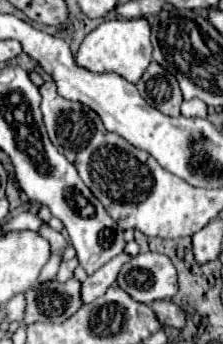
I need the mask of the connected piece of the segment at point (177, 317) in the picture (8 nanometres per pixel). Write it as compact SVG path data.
M155 300L151 304L153 312L157 314L157 318L161 320L161 324L165 326L173 326L173 328L185 328L185 322L187 322L187 314L181 306L177 306L175 302L171 300Z

